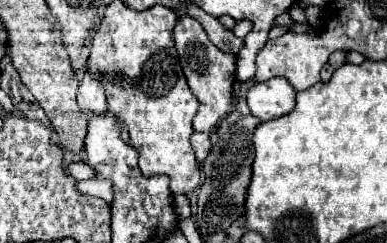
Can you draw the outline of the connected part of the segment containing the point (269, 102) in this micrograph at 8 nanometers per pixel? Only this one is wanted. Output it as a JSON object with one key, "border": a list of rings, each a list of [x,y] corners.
{"border":[[[273,77],[263,83],[253,83],[247,93],[247,105],[251,115],[261,121],[277,119],[295,107],[295,89],[285,77]]]}

